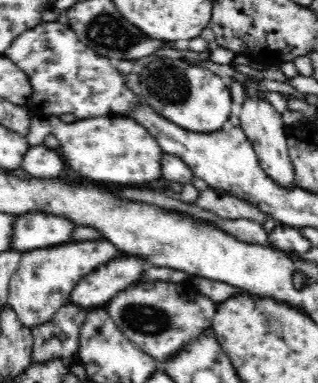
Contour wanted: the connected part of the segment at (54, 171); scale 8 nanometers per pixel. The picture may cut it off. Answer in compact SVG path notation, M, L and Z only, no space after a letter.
M43 144L30 146L22 158L22 168L32 177L59 178L64 176L65 161L58 150Z

